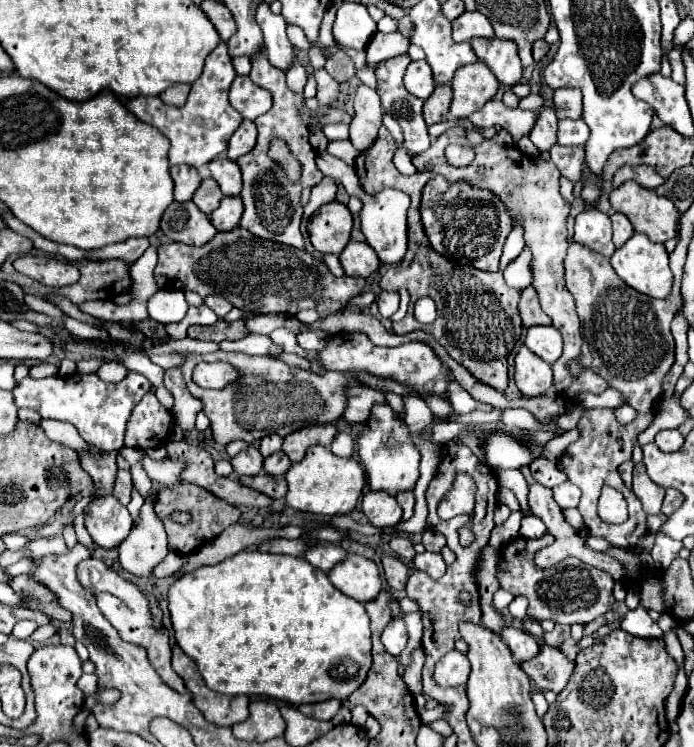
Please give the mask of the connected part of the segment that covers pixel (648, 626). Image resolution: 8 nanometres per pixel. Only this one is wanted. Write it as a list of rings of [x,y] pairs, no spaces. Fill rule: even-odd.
[[[639,606],[633,612],[625,612],[621,620],[621,630],[637,638],[663,638],[663,630],[657,626],[655,620]]]

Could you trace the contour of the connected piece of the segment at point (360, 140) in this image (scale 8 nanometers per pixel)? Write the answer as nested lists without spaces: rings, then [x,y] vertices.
[[[361,84],[355,94],[355,116],[349,134],[351,144],[361,152],[367,150],[367,146],[375,142],[375,136],[383,124],[381,120],[383,120],[383,110],[379,94],[373,88]]]

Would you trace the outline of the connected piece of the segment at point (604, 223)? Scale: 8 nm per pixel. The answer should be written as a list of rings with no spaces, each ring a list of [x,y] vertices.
[[[599,210],[581,212],[575,218],[573,242],[609,258],[615,252],[615,246],[611,242],[611,220],[609,220],[609,216],[599,212]]]

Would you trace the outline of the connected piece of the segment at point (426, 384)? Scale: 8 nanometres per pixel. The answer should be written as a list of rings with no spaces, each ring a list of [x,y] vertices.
[[[333,334],[327,340],[325,348],[317,352],[317,364],[325,370],[367,370],[371,374],[379,374],[379,378],[399,378],[399,382],[415,386],[419,394],[445,392],[451,380],[447,366],[425,342],[407,342],[399,348],[383,348],[375,346],[365,334]]]

